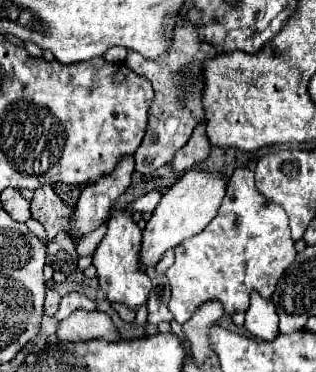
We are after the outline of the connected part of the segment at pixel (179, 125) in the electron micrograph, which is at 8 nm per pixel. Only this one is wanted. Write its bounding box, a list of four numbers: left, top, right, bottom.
[125,20,217,174]

